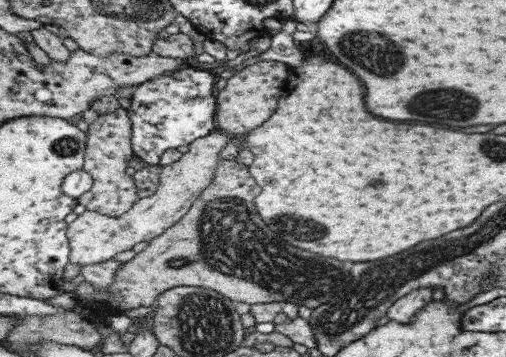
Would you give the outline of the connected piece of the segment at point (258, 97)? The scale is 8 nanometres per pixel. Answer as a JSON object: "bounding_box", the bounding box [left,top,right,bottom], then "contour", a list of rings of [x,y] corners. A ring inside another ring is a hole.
{"bounding_box":[215,60,290,136],"contour":[[[262,60],[243,67],[228,80],[225,80],[221,92],[215,92],[217,103],[217,130],[229,136],[242,135],[262,124],[276,110],[280,88],[289,78],[290,66],[272,60]]]}

